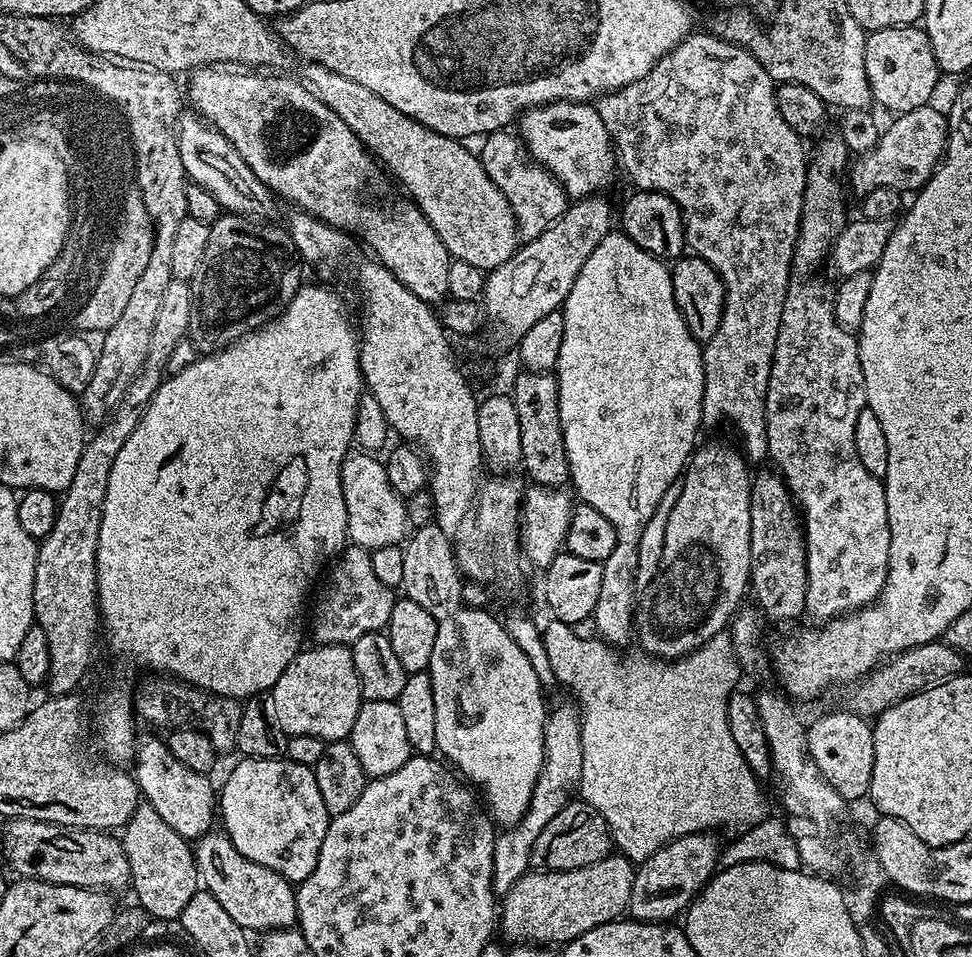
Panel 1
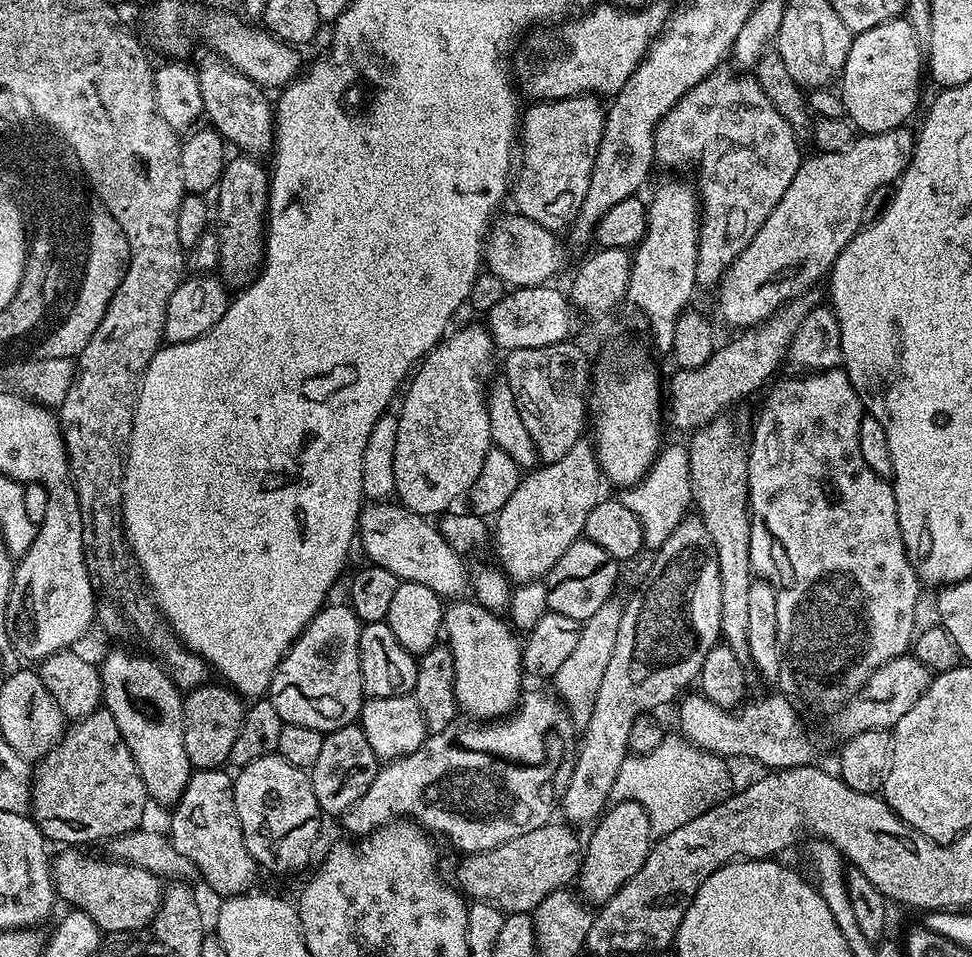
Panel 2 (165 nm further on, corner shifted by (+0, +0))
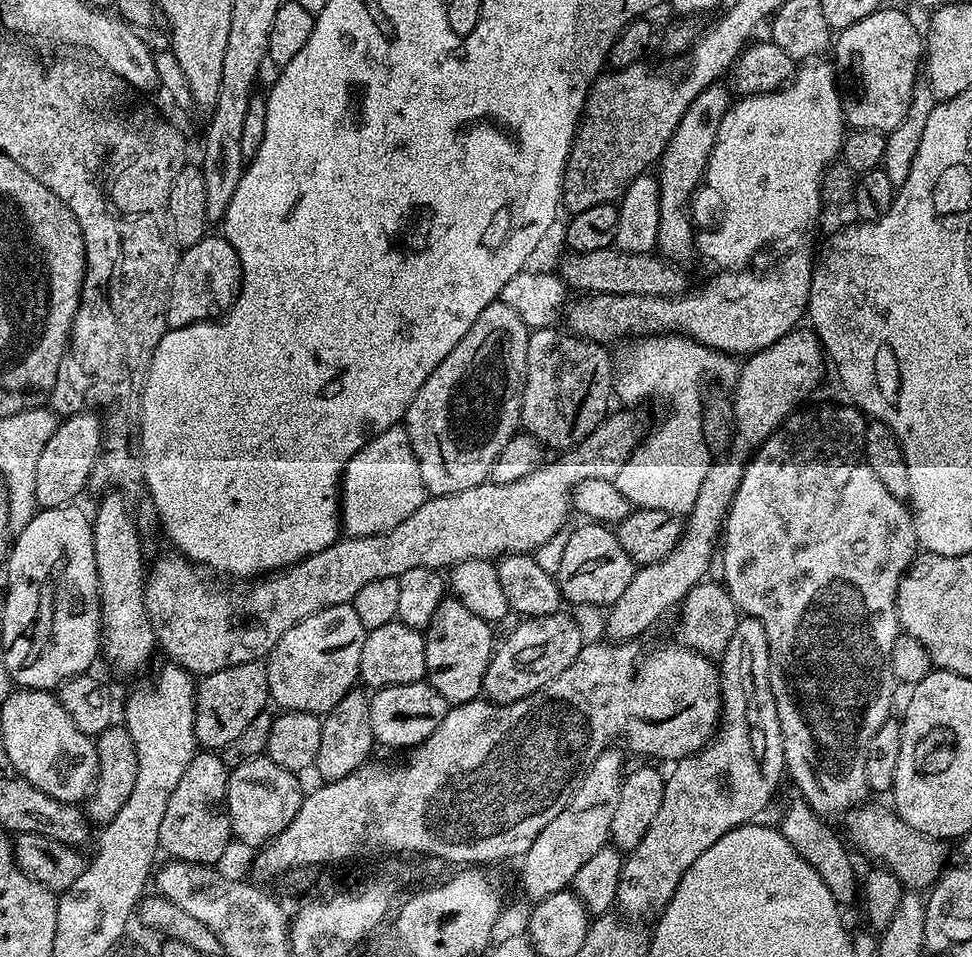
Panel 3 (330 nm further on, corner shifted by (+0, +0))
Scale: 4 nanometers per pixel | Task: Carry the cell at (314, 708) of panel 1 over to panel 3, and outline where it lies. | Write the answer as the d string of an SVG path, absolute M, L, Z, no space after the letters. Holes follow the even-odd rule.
M351 604L318 610L318 614L298 622L282 634L278 646L267 657L269 697L290 712L323 714L338 706L357 683L365 635L366 629L358 622Z

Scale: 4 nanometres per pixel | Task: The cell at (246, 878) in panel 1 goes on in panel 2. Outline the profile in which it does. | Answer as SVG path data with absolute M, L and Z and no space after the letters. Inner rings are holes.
M201 768L193 771L192 777L186 782L186 790L182 798L171 809L172 832L170 839L178 854L186 854L190 862L194 862L199 879L205 880L220 898L239 896L247 893L256 880L258 865L256 859L246 850L246 842L242 838L242 826L238 822L238 810L234 802L234 776L224 768Z

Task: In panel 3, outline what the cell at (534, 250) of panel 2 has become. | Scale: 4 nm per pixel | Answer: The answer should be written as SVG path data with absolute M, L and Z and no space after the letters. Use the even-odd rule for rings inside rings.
M603 248L569 255L558 275L569 289L581 288L584 294L614 294L615 296L679 296L689 291L688 276L683 267L656 254L621 252L619 248Z

